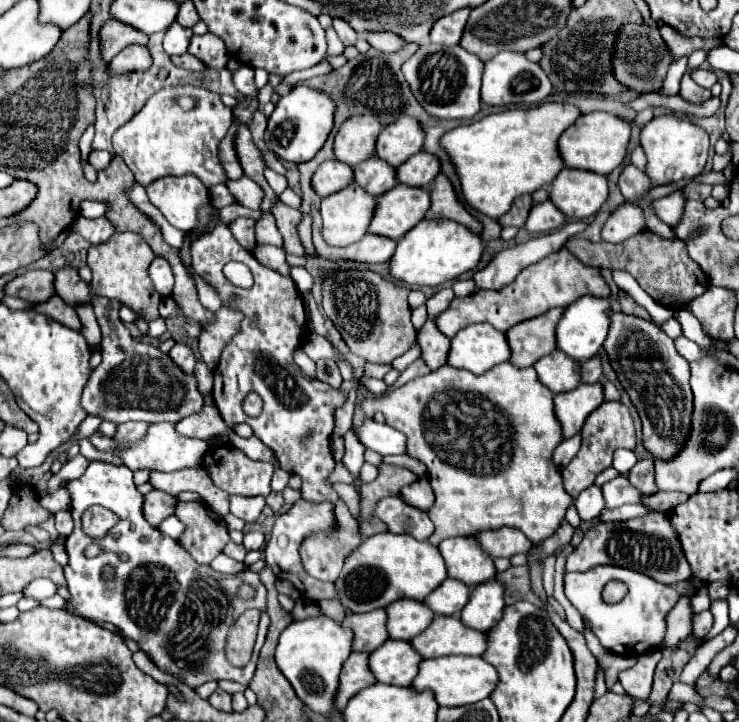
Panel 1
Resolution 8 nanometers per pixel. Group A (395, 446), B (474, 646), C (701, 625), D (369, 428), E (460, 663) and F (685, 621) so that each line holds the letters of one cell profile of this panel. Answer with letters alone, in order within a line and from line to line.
A D
B
C
E
F

